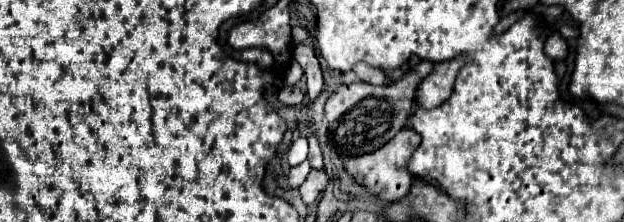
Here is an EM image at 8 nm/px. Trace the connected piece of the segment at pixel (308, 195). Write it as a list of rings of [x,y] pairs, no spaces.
[[[315,169],[309,172],[307,180],[299,186],[299,192],[301,192],[303,202],[305,202],[305,204],[315,202],[315,200],[321,196],[321,192],[325,190],[327,182],[329,182],[329,178],[327,178],[327,174],[325,174],[325,172]]]

